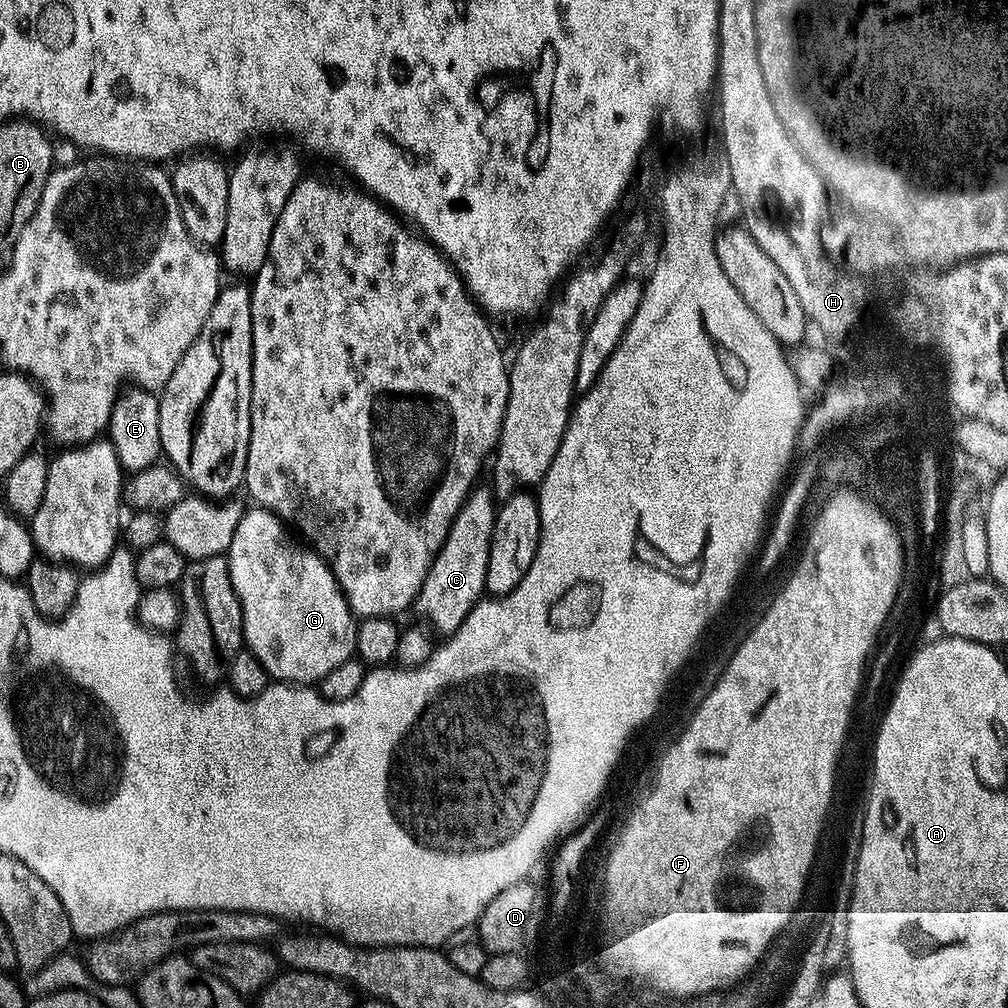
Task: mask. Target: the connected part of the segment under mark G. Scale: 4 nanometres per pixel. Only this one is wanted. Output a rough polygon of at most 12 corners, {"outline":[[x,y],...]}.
{"outline":[[249,507],[226,559],[244,644],[273,681],[353,659],[332,569]]}

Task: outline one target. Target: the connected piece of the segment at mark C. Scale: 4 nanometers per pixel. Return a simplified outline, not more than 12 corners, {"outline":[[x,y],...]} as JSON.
{"outline":[[473,487],[414,601],[459,630],[485,595],[498,501]]}

